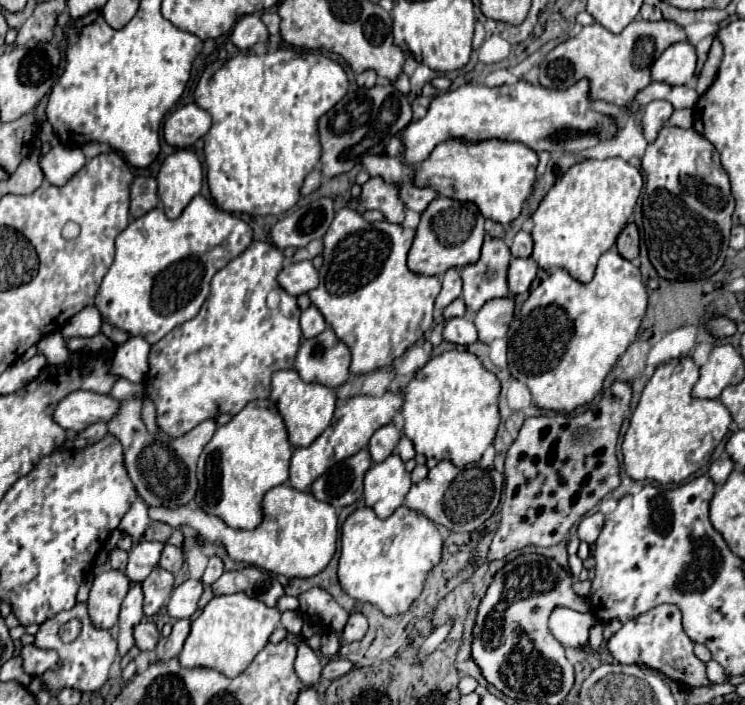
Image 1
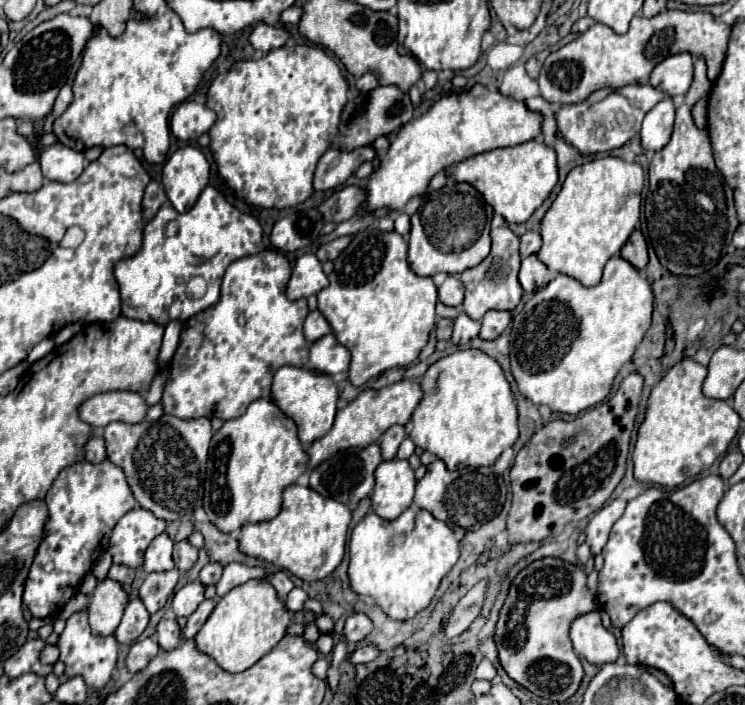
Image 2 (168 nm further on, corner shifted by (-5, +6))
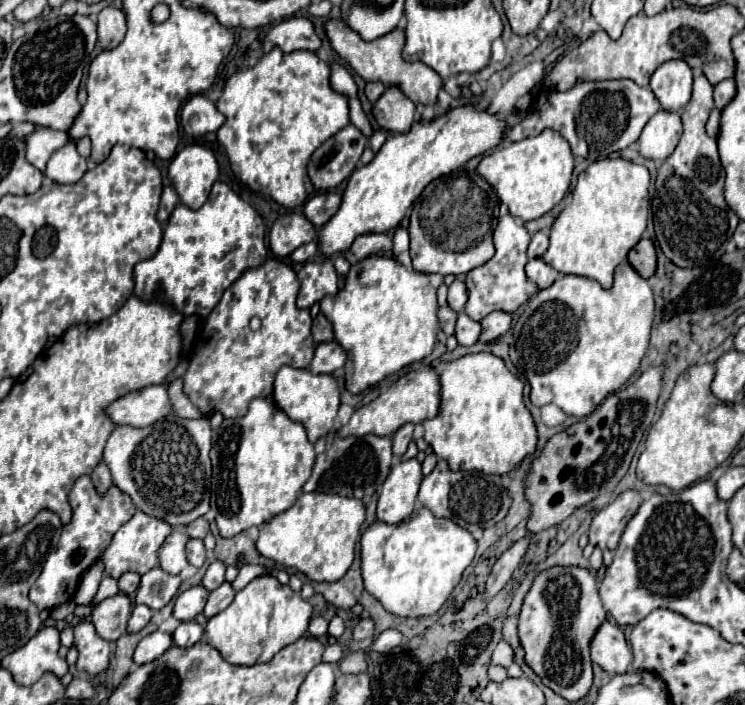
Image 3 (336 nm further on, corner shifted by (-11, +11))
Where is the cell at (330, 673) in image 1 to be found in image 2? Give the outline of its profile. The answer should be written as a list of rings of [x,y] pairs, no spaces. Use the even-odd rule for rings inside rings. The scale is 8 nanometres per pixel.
[[[364,645],[364,647],[356,649],[356,651],[350,655],[350,661],[352,661],[354,665],[358,665],[358,663],[368,663],[368,661],[374,661],[378,655],[380,655],[380,649],[378,649],[376,645]]]

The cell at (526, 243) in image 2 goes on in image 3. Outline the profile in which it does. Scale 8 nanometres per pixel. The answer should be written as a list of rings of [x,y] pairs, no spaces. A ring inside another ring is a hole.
[[[536,232],[528,246],[528,258],[540,258],[540,256],[544,256],[546,250],[548,250],[548,234]]]

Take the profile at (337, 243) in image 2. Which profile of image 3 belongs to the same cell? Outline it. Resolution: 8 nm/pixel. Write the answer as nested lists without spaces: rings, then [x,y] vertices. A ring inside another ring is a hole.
[[[370,232],[370,234],[362,234],[358,236],[352,246],[342,252],[342,256],[350,262],[350,264],[356,264],[360,262],[362,258],[366,256],[372,256],[372,254],[386,254],[386,256],[392,256],[392,238],[386,236],[386,234],[376,234],[376,232]]]

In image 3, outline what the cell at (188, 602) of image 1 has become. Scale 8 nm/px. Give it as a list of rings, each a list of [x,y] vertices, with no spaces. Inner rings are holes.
[[[192,586],[192,588],[188,588],[186,592],[182,592],[176,598],[174,618],[180,620],[180,622],[194,620],[194,616],[202,612],[202,608],[206,604],[206,598],[208,598],[208,590],[204,586]]]

